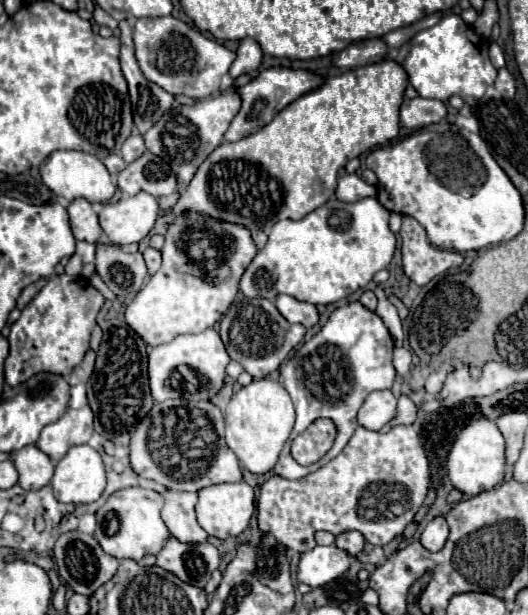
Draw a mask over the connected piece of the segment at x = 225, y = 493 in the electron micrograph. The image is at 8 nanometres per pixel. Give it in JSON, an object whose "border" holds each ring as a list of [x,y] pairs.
{"border":[[[247,482],[217,484],[217,486],[203,488],[203,490],[199,490],[199,502],[195,506],[195,512],[197,512],[197,522],[209,536],[215,536],[221,540],[239,536],[249,526],[249,520],[255,512],[253,488]]]}

